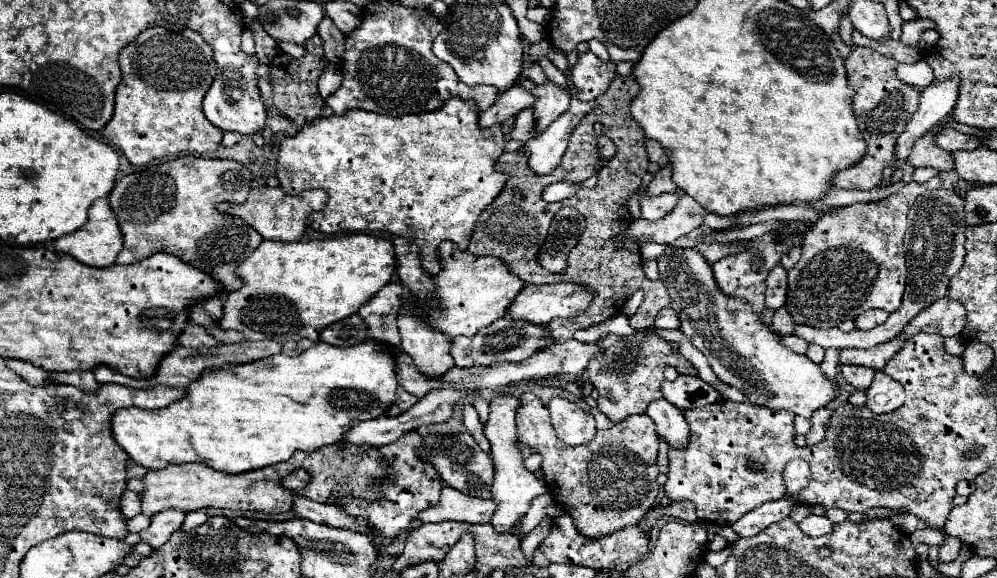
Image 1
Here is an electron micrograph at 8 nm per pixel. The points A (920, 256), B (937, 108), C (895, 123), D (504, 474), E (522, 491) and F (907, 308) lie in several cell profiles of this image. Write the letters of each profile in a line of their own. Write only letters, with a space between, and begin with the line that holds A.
A F
B
C
D E

